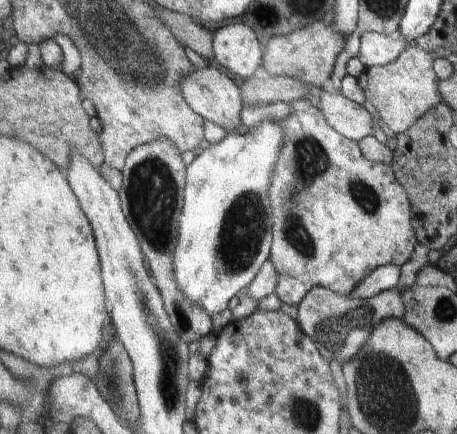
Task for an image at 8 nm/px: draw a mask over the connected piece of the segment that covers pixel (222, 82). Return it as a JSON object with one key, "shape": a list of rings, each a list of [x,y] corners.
{"shape":[[[206,65],[206,67],[195,69],[188,77],[181,80],[180,86],[185,100],[195,112],[225,128],[229,135],[235,134],[233,132],[241,126],[241,110],[243,110],[244,102],[240,88],[227,76],[223,68]]]}

